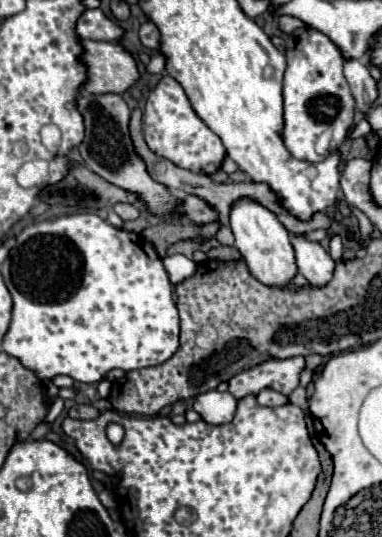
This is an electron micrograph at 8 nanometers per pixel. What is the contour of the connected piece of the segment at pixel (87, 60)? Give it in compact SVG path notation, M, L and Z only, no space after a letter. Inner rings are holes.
M81 40L81 46L85 48L81 64L87 68L87 82L81 86L81 90L93 94L123 94L133 82L137 82L139 72L135 60L119 44Z

